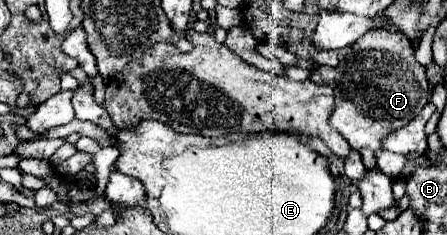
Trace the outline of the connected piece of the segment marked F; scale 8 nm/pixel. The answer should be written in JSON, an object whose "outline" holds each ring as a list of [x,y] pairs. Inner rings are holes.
{"outline":[[[383,28],[369,30],[353,44],[353,52],[347,54],[335,68],[319,66],[311,72],[309,80],[327,84],[335,90],[335,108],[329,116],[329,124],[357,150],[367,170],[375,170],[375,150],[381,148],[381,140],[391,132],[409,124],[421,108],[429,102],[429,84],[425,68],[417,64],[411,42],[401,32]]]}

